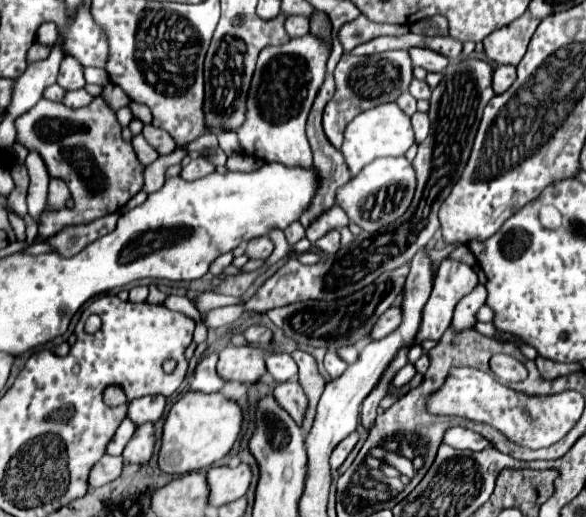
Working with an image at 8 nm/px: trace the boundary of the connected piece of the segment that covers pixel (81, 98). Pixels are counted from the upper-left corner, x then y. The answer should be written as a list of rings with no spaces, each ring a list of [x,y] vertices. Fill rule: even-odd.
[[[79,89],[79,91],[67,91],[61,101],[63,101],[67,107],[81,107],[81,105],[91,103],[91,99],[93,99],[93,97],[91,97],[85,89]]]

